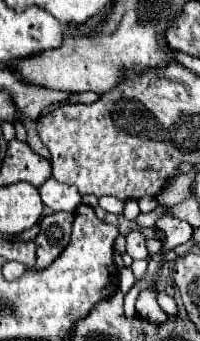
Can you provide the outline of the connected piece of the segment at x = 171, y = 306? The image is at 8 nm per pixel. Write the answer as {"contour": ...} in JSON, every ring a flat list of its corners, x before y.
{"contour":[[157,290,157,302,159,302,159,306,161,306,169,316,175,316,175,314,177,314,177,304,175,304,175,300,173,300,165,290]]}

